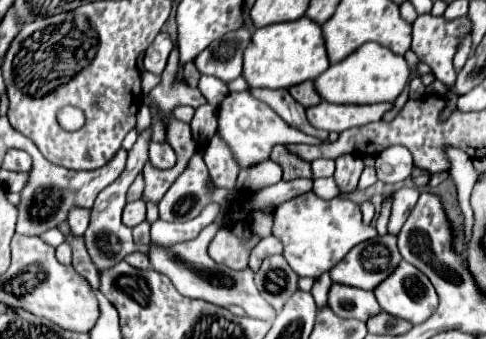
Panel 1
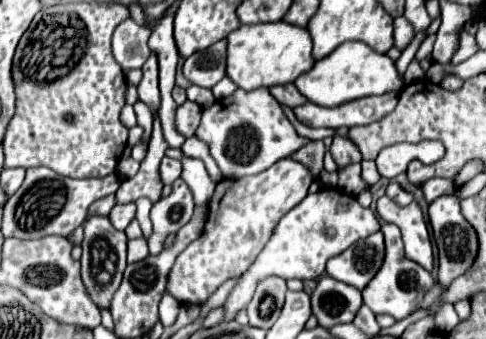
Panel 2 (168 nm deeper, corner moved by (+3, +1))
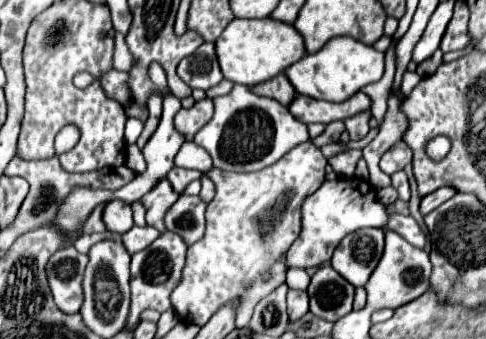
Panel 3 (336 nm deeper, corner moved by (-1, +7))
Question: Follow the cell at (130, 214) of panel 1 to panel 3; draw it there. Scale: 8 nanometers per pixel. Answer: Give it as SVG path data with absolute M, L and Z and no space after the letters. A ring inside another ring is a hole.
M122 200L108 202L102 210L102 222L106 224L106 230L110 230L114 234L128 232L134 226L130 204L126 204Z

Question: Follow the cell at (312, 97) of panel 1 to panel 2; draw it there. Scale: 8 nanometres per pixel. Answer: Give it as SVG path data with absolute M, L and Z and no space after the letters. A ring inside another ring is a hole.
M282 84L282 86L272 86L270 88L270 94L280 102L280 104L286 104L290 108L296 108L296 106L302 106L306 104L306 96L300 94L300 90L294 86L294 84Z

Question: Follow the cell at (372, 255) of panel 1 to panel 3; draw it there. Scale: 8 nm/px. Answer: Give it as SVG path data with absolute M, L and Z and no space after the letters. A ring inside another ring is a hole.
M362 228L348 234L332 256L332 268L354 286L364 286L384 252L382 228Z

